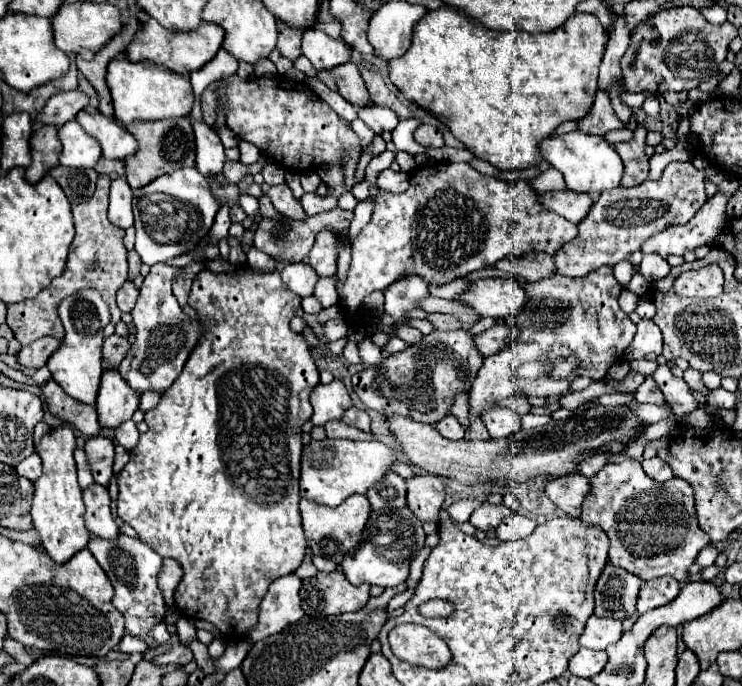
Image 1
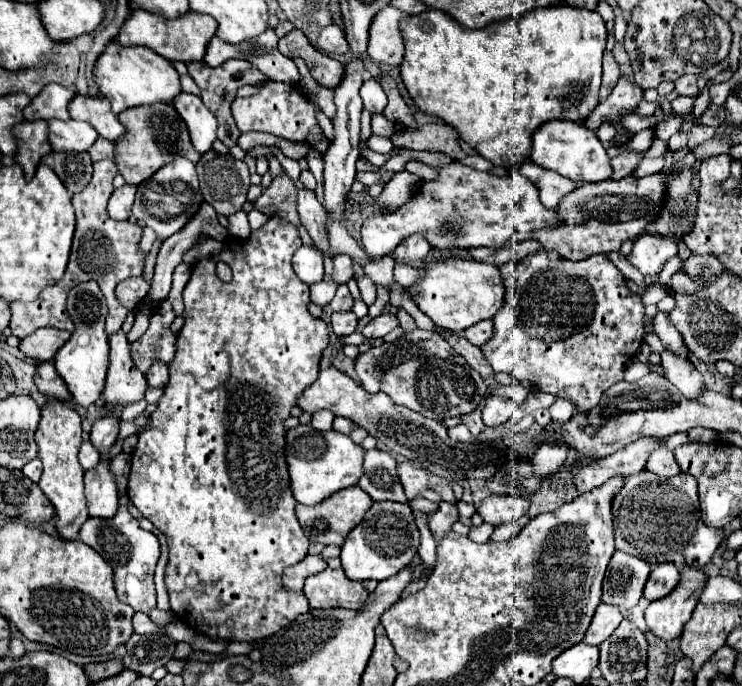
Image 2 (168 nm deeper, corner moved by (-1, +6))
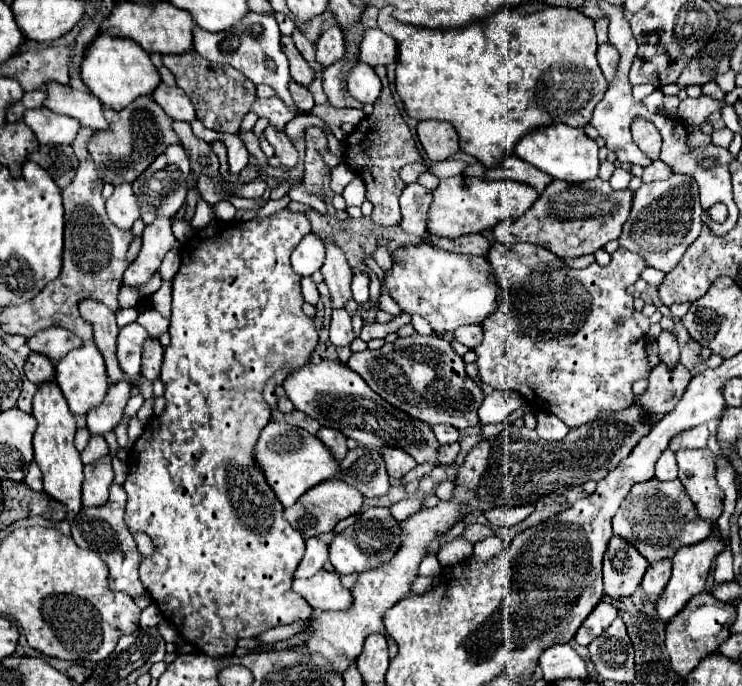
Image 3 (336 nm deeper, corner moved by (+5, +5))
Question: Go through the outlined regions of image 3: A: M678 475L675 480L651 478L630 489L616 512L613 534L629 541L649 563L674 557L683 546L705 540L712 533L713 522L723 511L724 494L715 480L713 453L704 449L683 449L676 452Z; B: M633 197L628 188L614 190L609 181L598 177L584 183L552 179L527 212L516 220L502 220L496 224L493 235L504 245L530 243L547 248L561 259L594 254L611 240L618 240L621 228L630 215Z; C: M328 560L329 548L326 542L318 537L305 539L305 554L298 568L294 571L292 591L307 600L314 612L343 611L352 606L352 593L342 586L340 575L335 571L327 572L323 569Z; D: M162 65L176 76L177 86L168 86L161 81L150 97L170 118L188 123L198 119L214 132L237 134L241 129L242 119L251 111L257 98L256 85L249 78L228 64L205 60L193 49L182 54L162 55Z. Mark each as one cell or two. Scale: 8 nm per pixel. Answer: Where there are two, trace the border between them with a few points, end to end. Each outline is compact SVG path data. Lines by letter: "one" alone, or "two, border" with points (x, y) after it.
A: two, border (677, 476), (695, 509), (704, 519), (712, 523)
B: one
C: two, border (323, 569), (309, 577), (294, 579)
D: two, border (177, 84), (191, 103), (196, 118)

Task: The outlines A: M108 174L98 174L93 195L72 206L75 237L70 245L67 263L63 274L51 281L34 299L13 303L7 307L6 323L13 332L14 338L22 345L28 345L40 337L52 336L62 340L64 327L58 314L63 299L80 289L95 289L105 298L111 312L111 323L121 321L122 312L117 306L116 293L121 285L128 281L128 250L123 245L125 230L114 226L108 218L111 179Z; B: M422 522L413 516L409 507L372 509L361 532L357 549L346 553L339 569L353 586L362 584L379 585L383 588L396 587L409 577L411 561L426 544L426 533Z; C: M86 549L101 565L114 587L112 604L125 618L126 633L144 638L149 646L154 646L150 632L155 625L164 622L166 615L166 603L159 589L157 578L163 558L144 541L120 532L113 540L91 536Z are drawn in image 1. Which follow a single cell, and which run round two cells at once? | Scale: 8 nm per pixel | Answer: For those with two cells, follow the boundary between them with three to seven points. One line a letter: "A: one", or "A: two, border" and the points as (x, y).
A: one
B: one
C: one

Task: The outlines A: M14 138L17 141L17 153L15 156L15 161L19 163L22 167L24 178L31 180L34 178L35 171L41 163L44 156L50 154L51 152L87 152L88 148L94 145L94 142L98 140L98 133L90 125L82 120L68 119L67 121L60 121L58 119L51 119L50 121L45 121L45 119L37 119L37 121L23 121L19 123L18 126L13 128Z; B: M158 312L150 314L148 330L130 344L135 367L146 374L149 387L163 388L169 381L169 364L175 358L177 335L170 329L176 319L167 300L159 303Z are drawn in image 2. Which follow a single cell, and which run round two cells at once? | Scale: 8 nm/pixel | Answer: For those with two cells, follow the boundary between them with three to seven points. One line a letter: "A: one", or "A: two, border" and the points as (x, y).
A: two, border (48, 122), (48, 140), (53, 151)
B: two, border (168, 366), (161, 361), (157, 361), (147, 373)

